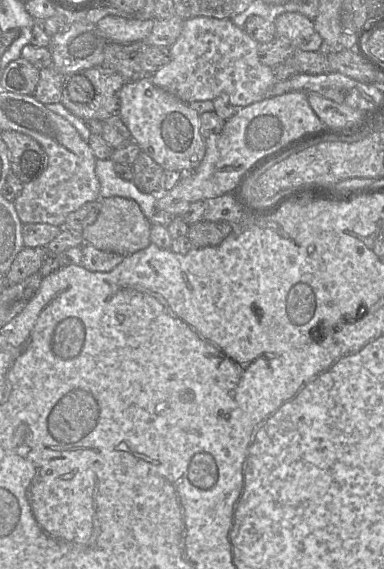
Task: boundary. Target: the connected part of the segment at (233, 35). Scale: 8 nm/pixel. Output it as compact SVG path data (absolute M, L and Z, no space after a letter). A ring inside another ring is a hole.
M185 19L180 35L169 47L170 61L157 70L150 80L185 103L212 101L226 93L234 107L243 108L267 98L269 88L276 83L274 68L259 59L259 45L231 19Z

